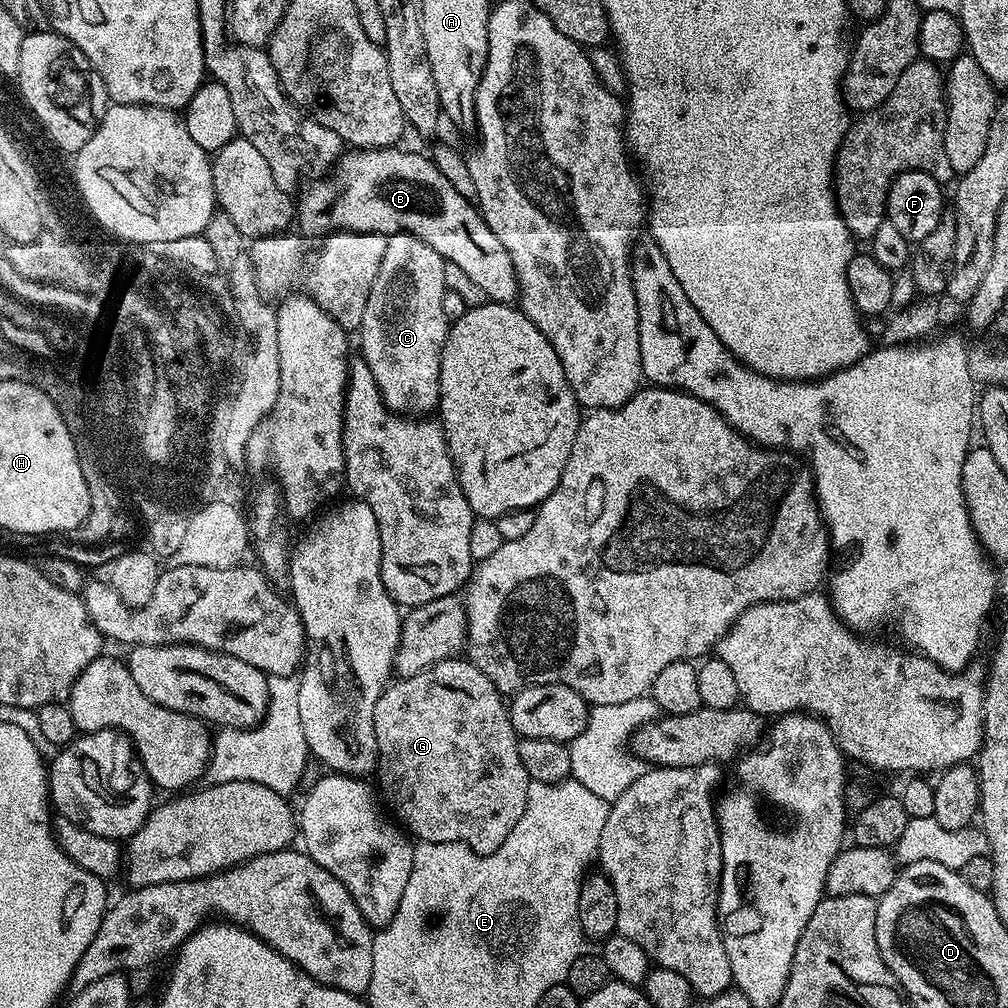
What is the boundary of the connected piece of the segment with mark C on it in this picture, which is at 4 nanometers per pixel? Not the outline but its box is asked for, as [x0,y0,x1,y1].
[358,232,450,417]

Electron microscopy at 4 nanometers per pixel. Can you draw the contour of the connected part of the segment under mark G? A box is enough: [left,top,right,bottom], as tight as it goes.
[374,658,530,856]

